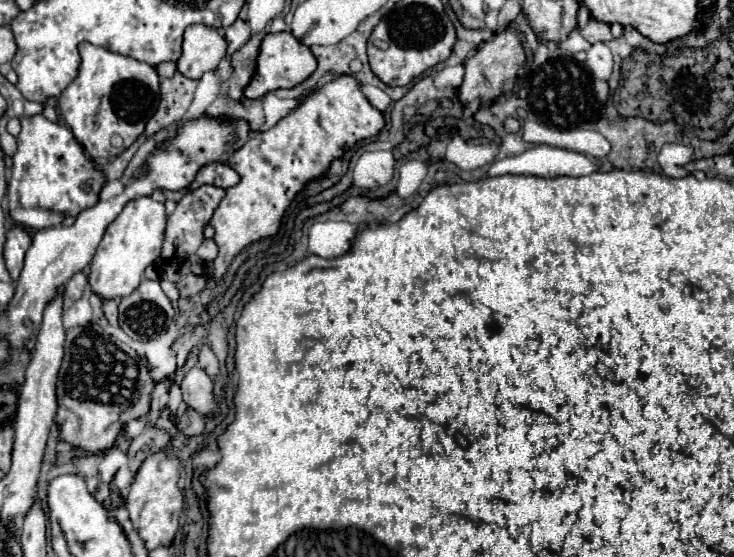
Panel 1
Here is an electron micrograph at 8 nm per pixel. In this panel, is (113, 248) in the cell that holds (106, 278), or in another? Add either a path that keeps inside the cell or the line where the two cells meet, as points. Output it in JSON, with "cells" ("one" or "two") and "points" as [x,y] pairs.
{"cells":"one","points":[[112,263]]}

